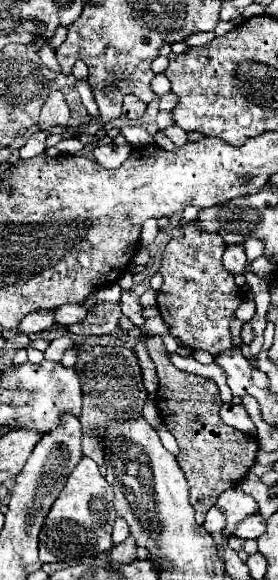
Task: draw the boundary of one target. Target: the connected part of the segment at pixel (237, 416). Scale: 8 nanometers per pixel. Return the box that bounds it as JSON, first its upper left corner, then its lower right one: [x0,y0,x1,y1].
[221,404,256,433]

